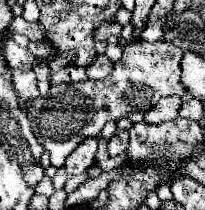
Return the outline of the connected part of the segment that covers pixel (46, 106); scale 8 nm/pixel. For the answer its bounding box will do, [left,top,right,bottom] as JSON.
[27,39,185,167]

